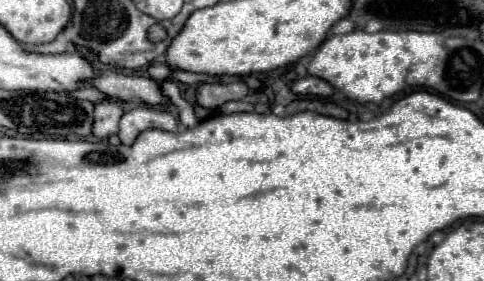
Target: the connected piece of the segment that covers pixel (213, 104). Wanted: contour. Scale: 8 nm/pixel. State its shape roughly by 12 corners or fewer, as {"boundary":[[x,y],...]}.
{"boundary":[[197,86],[197,104],[213,110],[229,100],[243,100],[249,86]]}

